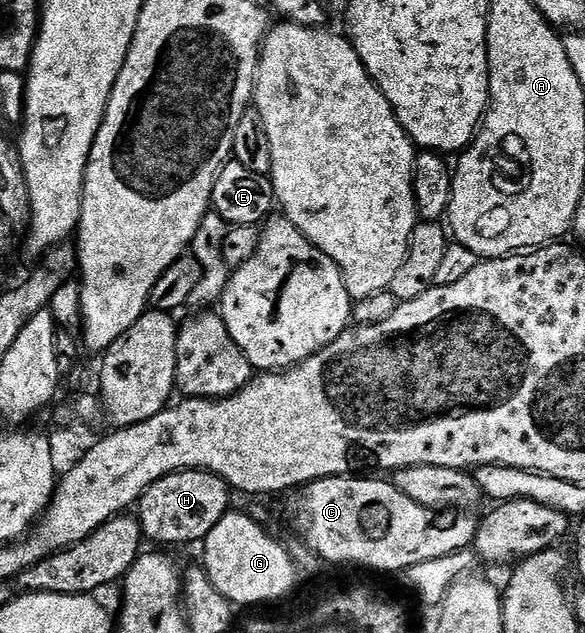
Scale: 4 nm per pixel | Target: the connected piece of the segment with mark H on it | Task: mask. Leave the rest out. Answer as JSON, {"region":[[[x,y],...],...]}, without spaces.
{"region":[[[183,469],[180,473],[171,473],[158,479],[140,496],[138,502],[138,518],[143,536],[149,542],[157,541],[160,544],[157,546],[160,547],[188,545],[191,541],[203,542],[204,537],[210,535],[210,531],[214,531],[218,522],[229,513],[228,493],[230,494],[230,486],[217,473],[205,473],[202,469]]]}

